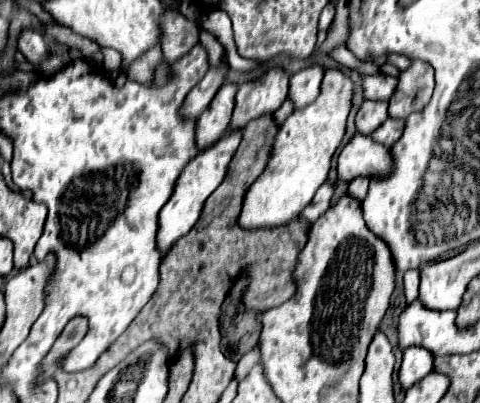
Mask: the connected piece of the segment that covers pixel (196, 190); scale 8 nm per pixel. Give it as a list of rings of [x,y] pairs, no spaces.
[[[241,131],[225,133],[217,143],[213,143],[211,147],[199,151],[199,155],[195,159],[191,159],[191,163],[183,169],[183,173],[177,179],[177,185],[175,185],[175,191],[173,191],[171,199],[167,201],[167,205],[163,207],[163,211],[159,215],[159,247],[163,247],[163,255],[169,251],[169,247],[179,237],[187,235],[191,231],[191,227],[197,223],[205,199],[223,181],[223,177],[227,173],[227,167],[229,167],[229,161],[233,159],[239,143],[241,143]]]

